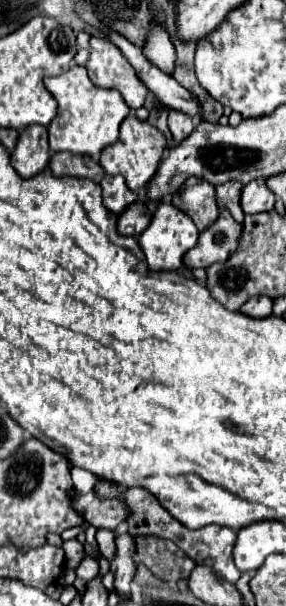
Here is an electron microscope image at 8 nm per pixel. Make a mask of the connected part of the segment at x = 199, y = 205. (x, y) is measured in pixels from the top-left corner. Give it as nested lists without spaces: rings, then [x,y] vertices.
[[[202,177],[186,179],[182,187],[172,195],[172,205],[176,205],[186,215],[190,215],[198,231],[204,231],[206,227],[210,227],[218,217],[214,185],[210,185]]]

